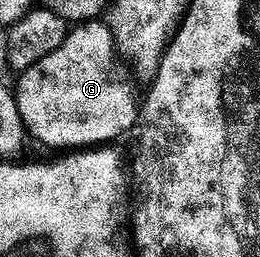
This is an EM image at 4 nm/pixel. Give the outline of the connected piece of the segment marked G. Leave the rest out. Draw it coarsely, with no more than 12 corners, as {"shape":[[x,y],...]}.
{"shape":[[75,24],[21,70],[27,134],[61,151],[133,130],[109,24]]}

